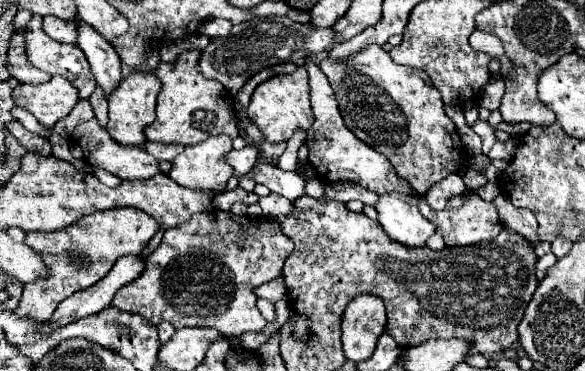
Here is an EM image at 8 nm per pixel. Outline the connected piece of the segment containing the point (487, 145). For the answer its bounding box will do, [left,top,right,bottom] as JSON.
[471,120,495,154]

